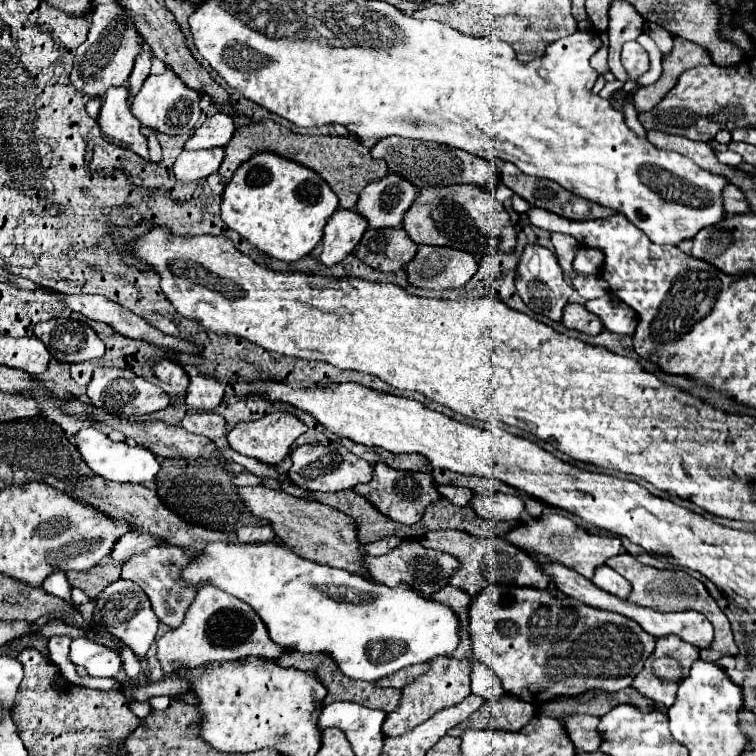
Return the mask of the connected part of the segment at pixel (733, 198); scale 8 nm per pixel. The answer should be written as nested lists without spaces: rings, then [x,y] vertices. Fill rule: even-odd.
[[[728,184],[728,188],[724,188],[722,202],[724,202],[724,210],[728,214],[740,214],[740,212],[748,212],[750,210],[748,202],[744,200],[744,194],[732,184]]]

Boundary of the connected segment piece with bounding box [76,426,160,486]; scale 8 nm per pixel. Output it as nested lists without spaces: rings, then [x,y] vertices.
[[[94,426],[82,428],[76,434],[76,442],[78,442],[78,450],[80,450],[84,462],[88,466],[92,466],[96,470],[96,474],[100,474],[108,480],[136,482],[136,484],[152,486],[152,480],[160,470],[160,460],[156,458],[156,454],[152,454],[152,450],[148,450],[146,446],[128,446],[124,442],[112,442],[102,430],[98,430]]]

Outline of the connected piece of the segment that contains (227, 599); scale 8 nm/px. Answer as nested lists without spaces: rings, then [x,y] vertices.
[[[208,584],[198,588],[196,600],[188,608],[182,626],[166,632],[162,638],[158,638],[156,644],[164,674],[170,674],[174,664],[194,668],[212,660],[224,662],[246,658],[250,654],[264,658],[280,658],[284,654],[284,650],[280,650],[280,646],[274,646],[272,638],[268,638],[268,628],[252,610],[252,606],[246,606],[246,602],[238,602],[238,598],[232,598],[232,594],[224,594],[224,590],[216,590],[216,586]]]

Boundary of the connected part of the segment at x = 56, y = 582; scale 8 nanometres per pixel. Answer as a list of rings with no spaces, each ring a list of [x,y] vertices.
[[[56,570],[56,572],[52,572],[52,574],[46,578],[46,592],[48,592],[48,594],[54,594],[54,596],[70,602],[70,590],[72,590],[72,586],[70,586],[70,582],[68,582],[66,572],[58,572],[58,570]]]

